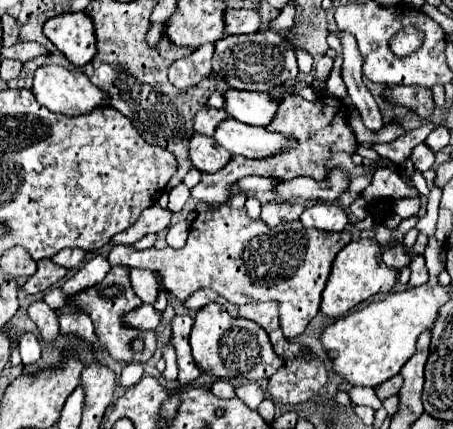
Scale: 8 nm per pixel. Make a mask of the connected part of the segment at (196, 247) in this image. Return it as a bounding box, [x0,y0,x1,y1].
[108,207,350,341]

